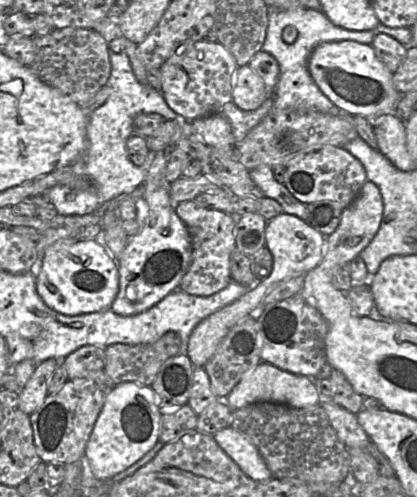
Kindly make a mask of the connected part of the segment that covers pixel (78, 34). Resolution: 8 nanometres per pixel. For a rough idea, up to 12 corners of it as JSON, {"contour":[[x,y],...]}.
{"contour":[[96,31],[33,37],[29,66],[78,105],[111,73]]}

